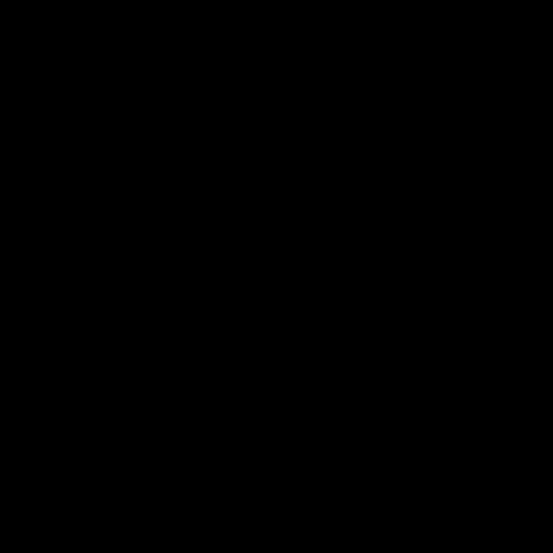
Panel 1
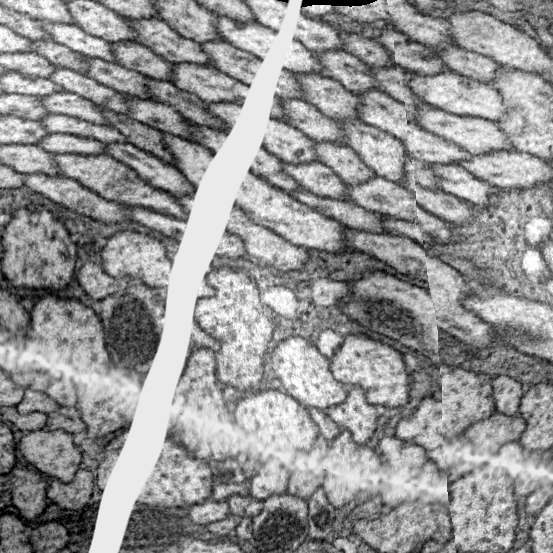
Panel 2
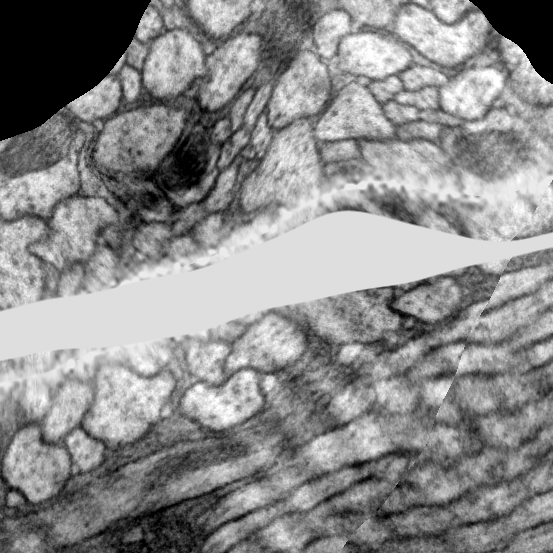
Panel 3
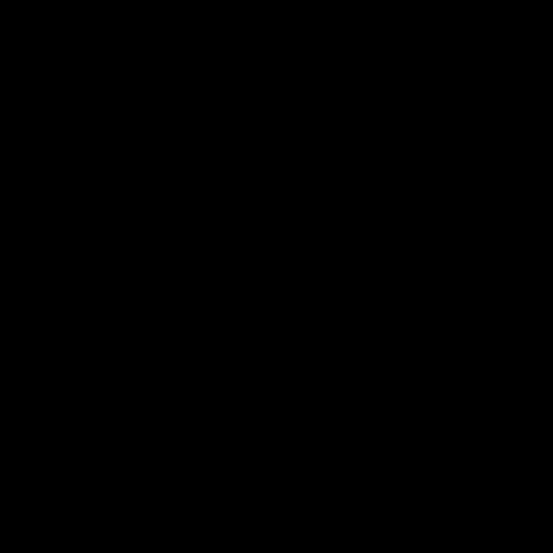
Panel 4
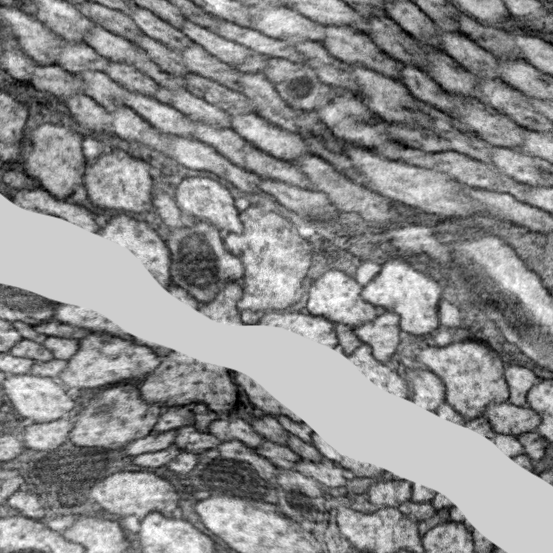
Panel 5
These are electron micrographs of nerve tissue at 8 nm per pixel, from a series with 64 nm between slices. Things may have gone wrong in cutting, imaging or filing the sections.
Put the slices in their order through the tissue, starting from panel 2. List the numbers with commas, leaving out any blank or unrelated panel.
2, 3, 5

